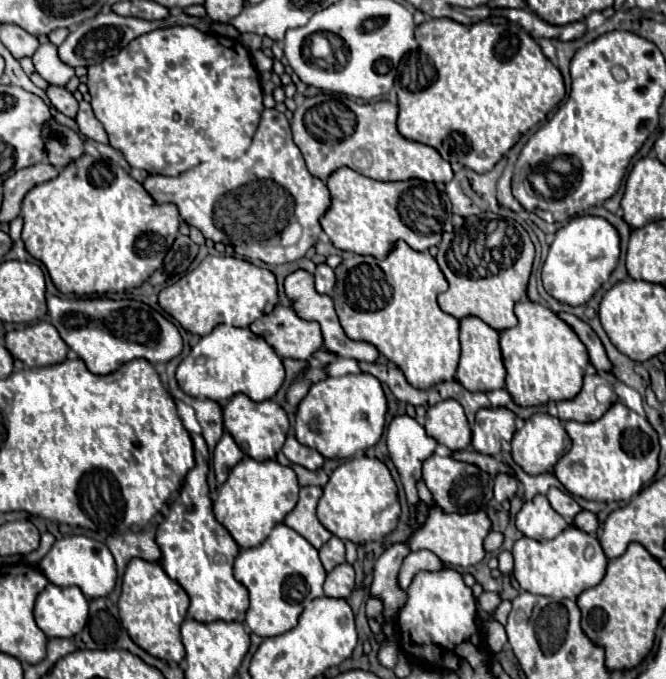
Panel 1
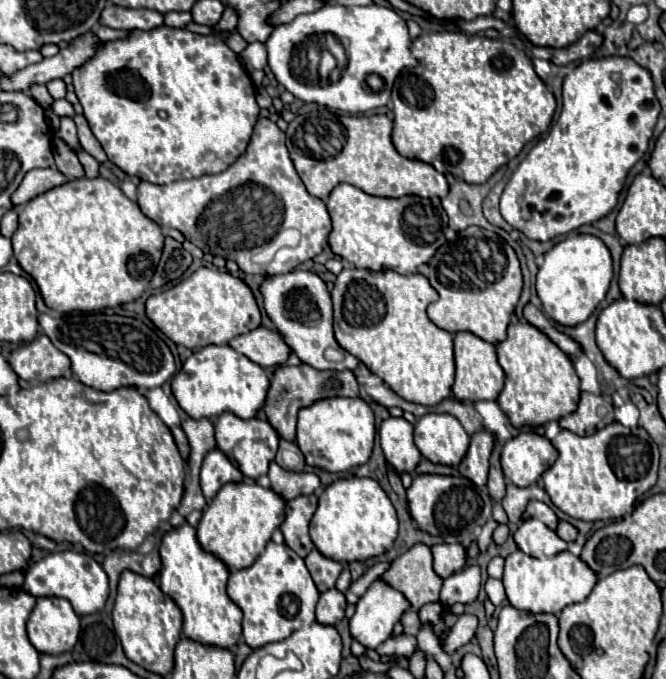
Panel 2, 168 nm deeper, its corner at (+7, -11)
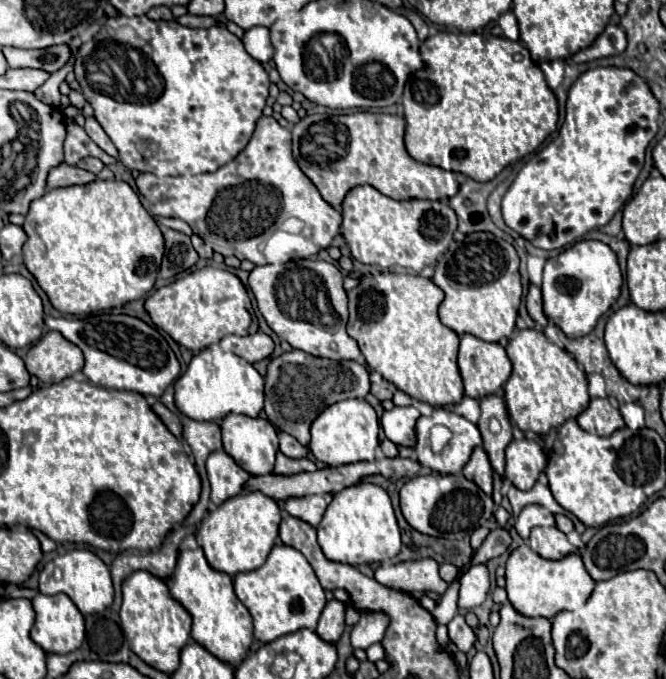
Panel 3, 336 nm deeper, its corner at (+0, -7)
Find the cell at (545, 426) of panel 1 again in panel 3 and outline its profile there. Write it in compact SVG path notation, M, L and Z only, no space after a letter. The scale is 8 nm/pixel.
M535 439L511 441L505 449L505 479L517 489L527 491L547 467L549 455Z

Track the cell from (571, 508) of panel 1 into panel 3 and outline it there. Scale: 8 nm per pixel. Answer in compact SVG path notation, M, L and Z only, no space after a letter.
M529 505L521 511L521 515L515 521L515 529L517 533L527 539L529 531L537 525L545 525L545 527L553 527L555 525L555 517L553 513L549 513L547 509L543 509L541 505Z

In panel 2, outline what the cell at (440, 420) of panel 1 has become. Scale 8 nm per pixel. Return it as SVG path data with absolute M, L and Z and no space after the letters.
M426 413L414 425L414 441L422 457L432 463L456 467L464 459L470 437L452 415Z

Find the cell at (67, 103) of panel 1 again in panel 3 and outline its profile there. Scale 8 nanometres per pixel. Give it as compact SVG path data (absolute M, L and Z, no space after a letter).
M67 123L67 137L65 137L65 163L75 165L83 157L97 157L105 165L115 163L113 157L109 157L105 151L101 151L85 133L85 129L77 123Z

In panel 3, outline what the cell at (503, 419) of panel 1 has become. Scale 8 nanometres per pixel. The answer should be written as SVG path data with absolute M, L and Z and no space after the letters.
M477 447L469 459L469 463L463 467L463 475L471 481L475 481L487 495L493 491L493 469L489 463L489 455L485 455L483 447Z

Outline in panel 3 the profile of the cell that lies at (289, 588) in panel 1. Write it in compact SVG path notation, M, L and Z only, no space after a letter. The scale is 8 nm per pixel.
M277 543L271 549L263 567L247 573L237 573L233 585L235 595L253 617L255 639L259 639L261 643L271 643L273 639L293 633L301 627L315 629L319 615L327 603L325 591L319 585L319 579L305 555L301 555L293 547L285 547L283 543Z

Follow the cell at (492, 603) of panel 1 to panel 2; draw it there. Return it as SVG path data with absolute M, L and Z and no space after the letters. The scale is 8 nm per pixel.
M460 615L458 617L458 621L456 621L456 625L452 627L452 633L448 635L448 639L444 641L444 651L448 651L448 653L454 653L458 647L462 647L462 645L466 645L472 637L474 637L474 633L476 633L476 627L478 627L478 619L476 619L476 615Z

